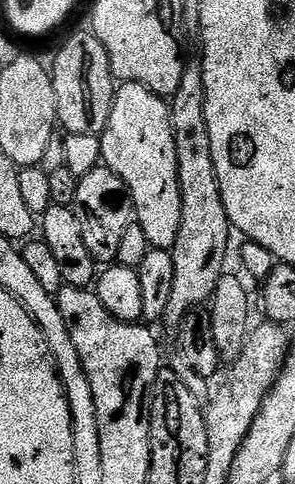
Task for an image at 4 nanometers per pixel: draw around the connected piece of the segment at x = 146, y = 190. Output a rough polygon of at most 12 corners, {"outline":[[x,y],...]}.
{"outline":[[120,83],[99,141],[134,223],[170,250],[181,186],[168,101]]}

